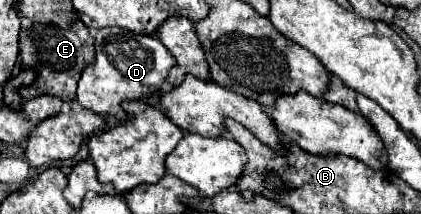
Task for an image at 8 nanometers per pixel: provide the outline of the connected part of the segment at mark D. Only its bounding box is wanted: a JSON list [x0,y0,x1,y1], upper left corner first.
[77,27,175,121]

